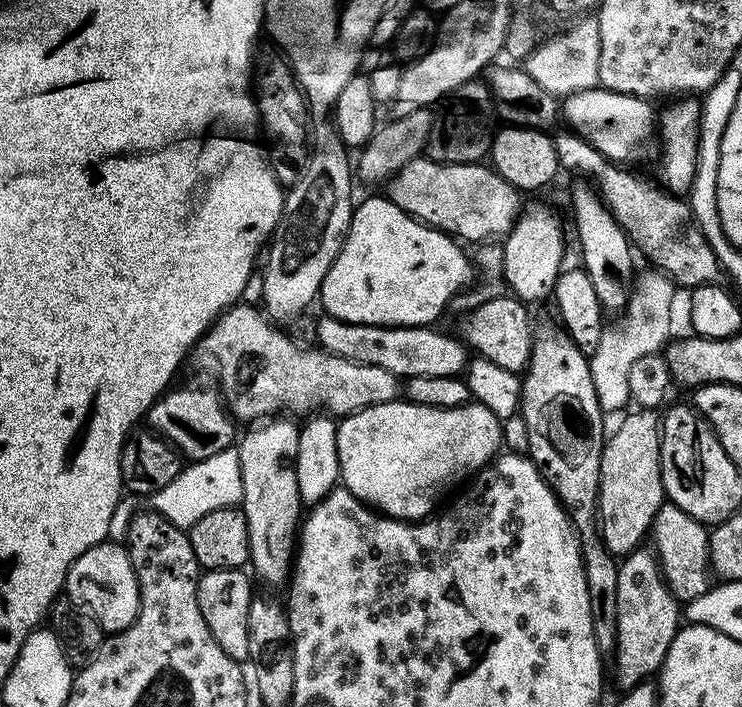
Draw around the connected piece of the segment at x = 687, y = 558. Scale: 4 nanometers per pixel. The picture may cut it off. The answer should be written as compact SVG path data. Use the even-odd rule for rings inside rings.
M665 502L658 510L650 532L651 535L656 535L654 553L659 561L660 571L677 601L686 606L694 598L701 597L702 594L708 592L710 569L708 555L709 531L707 527L690 514L683 512L677 504Z

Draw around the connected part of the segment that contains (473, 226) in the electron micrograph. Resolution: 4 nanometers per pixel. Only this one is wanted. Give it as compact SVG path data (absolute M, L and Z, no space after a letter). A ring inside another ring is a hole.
M417 158L402 166L387 181L386 196L405 214L461 241L488 242L493 238L504 238L522 211L521 193L491 167L483 166L480 162L440 163Z

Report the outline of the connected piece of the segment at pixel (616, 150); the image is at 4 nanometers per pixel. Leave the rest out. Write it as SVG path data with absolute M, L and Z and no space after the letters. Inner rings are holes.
M594 87L565 97L561 115L579 136L613 162L628 162L656 130L656 112L645 97Z

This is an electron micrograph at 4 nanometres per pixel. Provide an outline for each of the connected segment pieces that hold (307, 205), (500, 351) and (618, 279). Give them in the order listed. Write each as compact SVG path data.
M331 131L320 132L316 136L316 149L310 152L302 171L295 177L296 185L287 189L284 198L284 212L280 215L280 222L276 226L274 235L266 248L268 261L264 264L264 306L263 311L273 321L292 320L305 311L303 309L311 300L315 301L320 295L320 287L340 252L342 237L352 224L354 211L352 196L353 169L348 169L348 160L340 156L342 144Z
M503 294L492 301L482 302L477 308L471 309L461 326L459 335L463 343L483 359L502 366L507 372L523 373L528 366L532 353L532 337L534 323L528 317L529 305L512 294Z
M582 183L584 184L578 184L572 190L572 212L578 242L582 248L584 262L582 268L593 283L601 307L608 312L610 310L620 312L628 303L630 293L628 283L634 276L630 252L632 246L627 233L617 223L599 193L589 183Z

